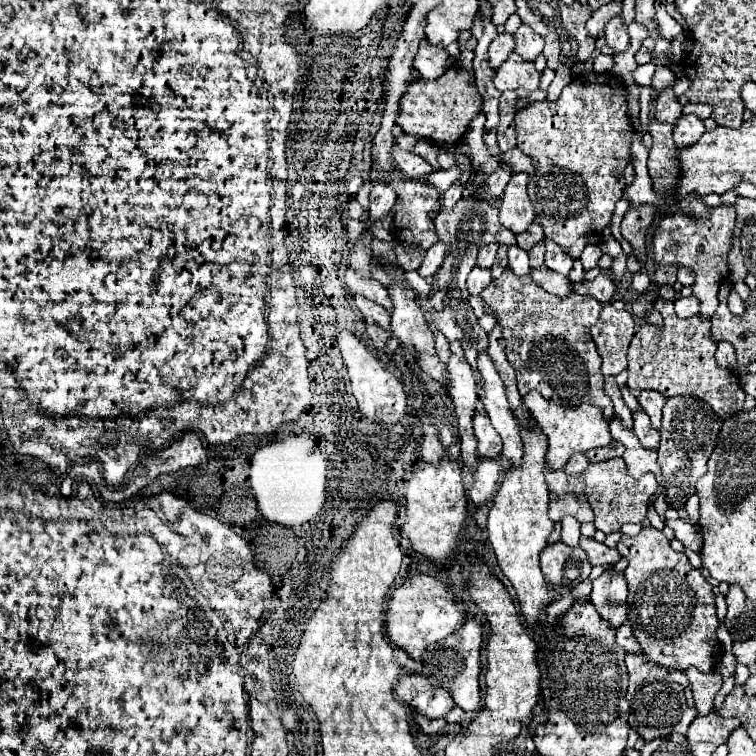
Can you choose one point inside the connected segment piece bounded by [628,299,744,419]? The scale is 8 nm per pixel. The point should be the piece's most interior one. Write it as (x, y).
(678, 358)

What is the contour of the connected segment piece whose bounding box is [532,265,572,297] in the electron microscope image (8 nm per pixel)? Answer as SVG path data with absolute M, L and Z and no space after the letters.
M544 265L538 269L532 269L532 281L538 283L544 291L552 293L552 295L560 295L566 297L570 295L570 285L568 285L568 277L562 277L550 269L546 269Z

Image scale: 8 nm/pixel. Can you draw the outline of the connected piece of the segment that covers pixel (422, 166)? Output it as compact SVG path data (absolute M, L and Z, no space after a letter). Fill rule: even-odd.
M396 144L392 148L392 158L398 165L398 169L410 179L420 179L422 175L432 173L432 167L422 157L412 152L403 151Z

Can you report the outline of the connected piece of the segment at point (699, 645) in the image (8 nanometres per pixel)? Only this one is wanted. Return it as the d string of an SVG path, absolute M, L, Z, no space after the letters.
M644 527L636 537L622 537L616 549L622 557L628 559L628 567L624 571L630 585L628 621L634 629L634 637L638 639L644 655L650 661L670 669L686 671L690 667L696 667L702 673L714 671L722 657L722 647L720 641L716 639L718 617L716 617L712 585L702 577L702 571L694 569L684 553L674 551L664 533L654 527Z

